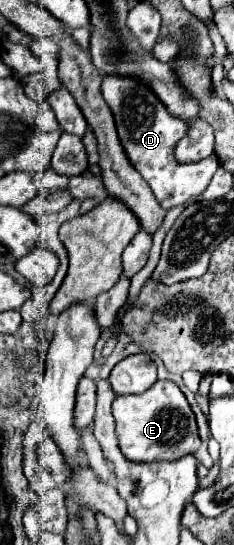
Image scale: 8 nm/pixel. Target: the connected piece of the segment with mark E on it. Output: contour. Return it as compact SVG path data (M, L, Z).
M156 381L140 395L116 395L112 401L112 415L116 419L120 451L130 461L176 461L200 447L194 413L184 393L172 381Z

